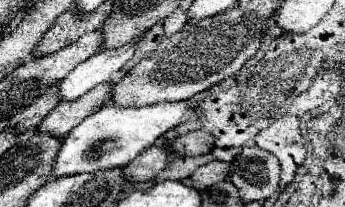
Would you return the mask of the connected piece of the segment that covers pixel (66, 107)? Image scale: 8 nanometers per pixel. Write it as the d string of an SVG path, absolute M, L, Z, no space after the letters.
M111 82L99 84L97 88L89 90L85 96L73 102L59 102L37 126L37 132L63 138L65 132L69 132L69 128L75 128L89 114L97 112L97 108L109 104L109 100L111 100Z

